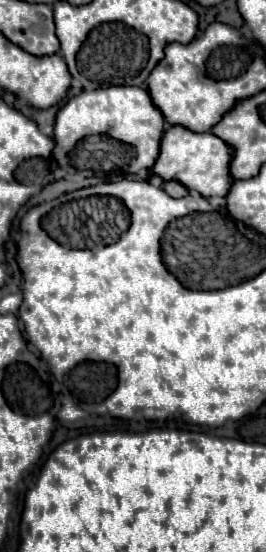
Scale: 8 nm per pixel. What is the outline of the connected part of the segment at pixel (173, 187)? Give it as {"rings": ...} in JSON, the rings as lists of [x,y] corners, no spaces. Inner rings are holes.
{"rings":[[[164,182],[162,188],[164,188],[164,192],[166,192],[168,196],[172,196],[172,198],[182,198],[182,196],[188,194],[188,190],[186,190],[182,184],[178,184],[178,182]]]}

